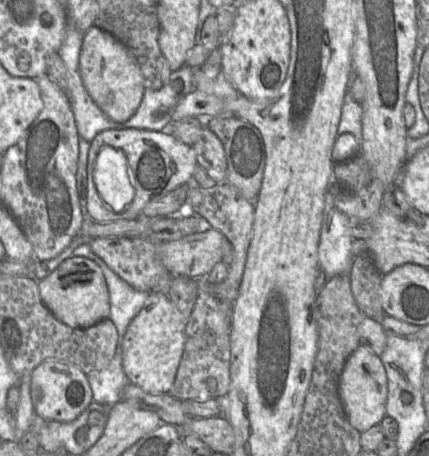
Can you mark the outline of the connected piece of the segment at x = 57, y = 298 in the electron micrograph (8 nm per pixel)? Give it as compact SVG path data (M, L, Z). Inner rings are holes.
M87 257L65 259L37 285L42 303L58 320L72 328L89 327L109 316L109 291L104 275L99 265Z

